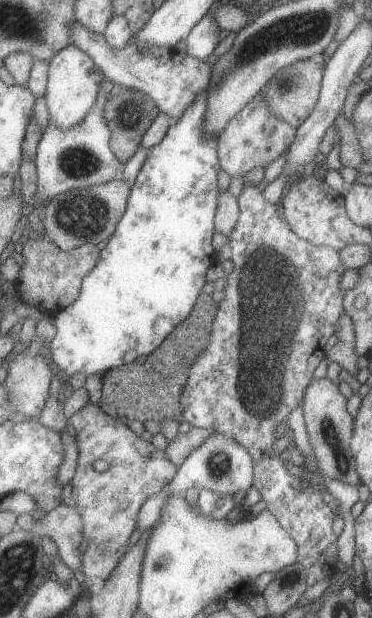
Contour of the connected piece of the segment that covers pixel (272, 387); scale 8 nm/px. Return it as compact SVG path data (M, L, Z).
M245 185L238 195L238 203L240 206L240 215L231 231L229 241L231 253L231 260L234 262L234 268L229 276L227 276L228 285L225 288L225 298L220 303L221 308L214 324L214 331L211 342L204 353L201 353L196 363L192 366L188 383L182 392L181 404L183 407L184 418L191 424L192 427L203 427L211 429L217 433L227 433L231 435L237 442L240 442L250 453L254 460L254 481L253 485L260 492L260 496L266 501L267 509L278 517L279 524L286 529L296 542L298 548L297 562L306 570L308 586L313 586L320 580L330 578L330 576L337 570L336 562L338 560L338 534L334 531L334 522L337 519L335 511L330 504L323 500L319 491L316 491L307 480L302 480L291 474L287 469L285 462L281 460L278 452L273 450L273 444L278 439L275 435L277 426L289 418L291 412L299 407L304 401L304 394L310 382L314 379L313 372L315 368L326 360L332 352L327 348L327 340L336 334L336 325L338 320L344 314L344 306L342 300L344 298L345 290L340 287L343 273L346 268L343 266L340 251L328 246L319 246L311 244L308 240L299 238L295 234L294 229L287 224L287 221L272 202L269 202L259 190L257 185Z

